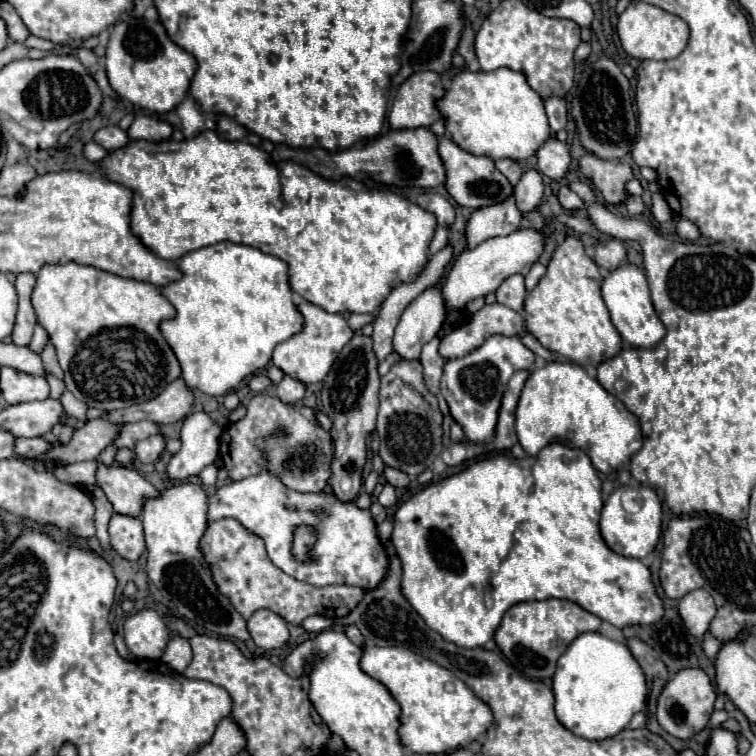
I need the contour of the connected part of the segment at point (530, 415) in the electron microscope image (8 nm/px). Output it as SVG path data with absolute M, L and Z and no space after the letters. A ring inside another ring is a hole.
M568 360L548 362L544 368L530 372L530 378L526 380L526 386L522 390L522 396L516 408L516 434L518 434L518 442L522 444L528 456L536 456L550 442L560 442L560 444L584 450L592 466L604 474L610 474L618 470L620 466L626 466L630 462L630 456L636 454L642 446L642 432L640 432L638 418L632 412L628 412L626 406L616 396L608 394L598 384L598 380L590 378L582 366L572 364Z

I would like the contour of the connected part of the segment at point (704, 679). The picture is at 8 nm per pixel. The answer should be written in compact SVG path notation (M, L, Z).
M686 668L682 672L676 672L674 678L662 690L658 698L658 722L670 736L688 740L708 726L710 714L714 712L714 702L716 702L716 692L704 670Z

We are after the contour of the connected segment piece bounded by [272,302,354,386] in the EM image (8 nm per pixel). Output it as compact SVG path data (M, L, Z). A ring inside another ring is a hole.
M302 302L302 304L298 304L298 308L304 314L306 326L300 334L294 334L290 340L276 346L272 364L278 366L284 374L288 374L294 380L308 386L308 384L322 382L326 378L328 370L332 368L332 364L338 358L338 354L342 352L342 348L352 340L354 330L348 326L348 322L342 318L342 314L330 314L310 302Z

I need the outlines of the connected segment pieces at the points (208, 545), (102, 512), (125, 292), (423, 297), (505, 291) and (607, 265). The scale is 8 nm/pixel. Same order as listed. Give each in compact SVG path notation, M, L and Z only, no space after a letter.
M236 520L210 522L200 546L204 550L204 558L212 568L218 590L230 598L234 608L238 608L238 612L246 620L262 608L276 612L294 626L300 626L304 618L314 614L326 618L344 618L358 606L364 596L360 588L350 588L344 584L330 588L310 588L310 584L294 582L280 568L274 568L274 564L266 556L266 548L262 548L262 540L258 540L258 536L250 536L250 532L246 532L246 528L242 528L242 524L238 524Z
M90 488L88 496L92 498L92 502L96 506L96 538L100 540L100 546L106 552L106 550L110 550L110 544L108 544L108 522L110 522L110 516L114 514L114 510L112 510L112 504L108 502L106 494L100 488Z
M48 264L36 274L36 288L34 288L34 294L32 294L32 306L34 306L38 322L46 328L46 332L50 336L50 342L56 348L60 368L64 370L66 388L74 394L76 400L80 400L80 402L84 402L84 404L88 404L92 408L100 408L104 412L112 412L112 410L118 410L118 408L130 408L134 404L140 404L140 402L156 398L170 382L180 378L180 364L178 364L172 348L168 346L168 342L164 340L164 336L160 332L160 322L174 318L176 310L164 298L160 288L150 284L150 282L140 282L140 280L134 280L134 278L122 278L122 276L116 276L116 274L110 274L110 272L102 272L102 270L90 268L90 266L80 266L80 264L64 264L64 266L62 264Z
M426 288L416 300L412 300L394 332L392 348L402 360L418 360L420 350L442 328L446 318L446 306L438 288Z
M510 276L506 278L500 288L496 290L496 298L500 304L524 312L524 298L526 298L526 288L524 288L524 276Z
M608 240L608 242L600 242L596 246L596 256L594 256L594 262L604 270L604 272L612 272L616 270L624 260L626 260L628 252L626 252L626 246L624 242L620 240Z

